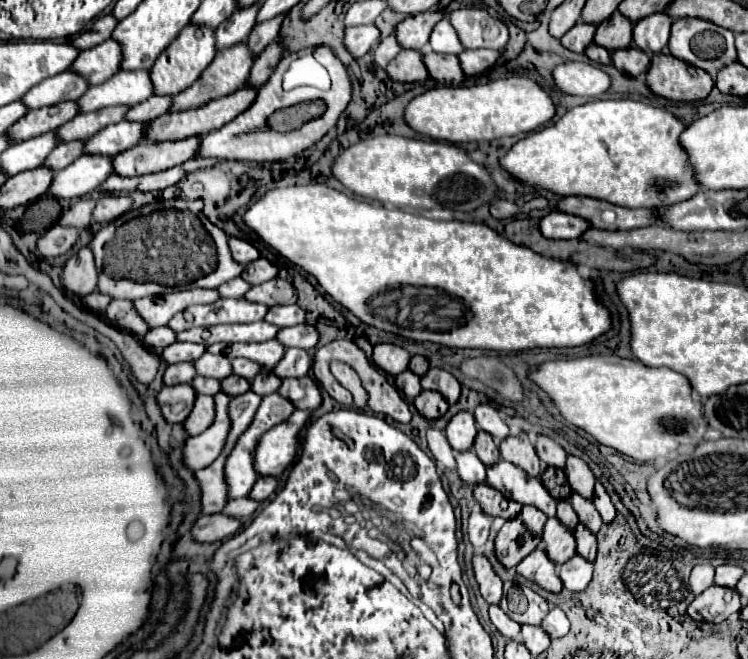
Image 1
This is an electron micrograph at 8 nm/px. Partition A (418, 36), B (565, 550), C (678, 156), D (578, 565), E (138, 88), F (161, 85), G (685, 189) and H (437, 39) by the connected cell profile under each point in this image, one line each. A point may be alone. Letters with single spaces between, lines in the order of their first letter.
A
B
C G
D
E
F
H

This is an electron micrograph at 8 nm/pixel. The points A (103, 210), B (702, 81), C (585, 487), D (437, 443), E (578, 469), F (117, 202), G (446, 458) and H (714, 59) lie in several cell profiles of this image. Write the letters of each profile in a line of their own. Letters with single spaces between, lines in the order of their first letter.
A F
B
C E
D G
H

